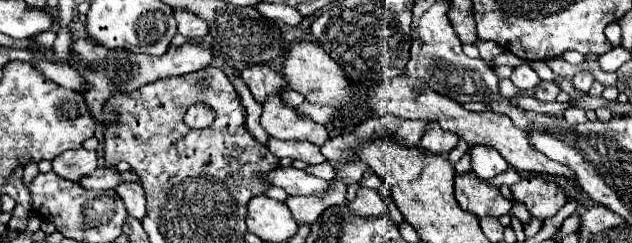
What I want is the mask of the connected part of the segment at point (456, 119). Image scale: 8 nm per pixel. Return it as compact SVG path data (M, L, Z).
M403 75L393 81L383 81L375 89L369 89L369 109L373 109L377 115L397 115L403 119L437 121L441 125L441 129L457 133L469 145L481 143L481 145L489 145L493 149L497 149L513 169L527 171L527 173L547 173L547 175L557 175L557 177L575 181L577 197L583 199L583 195L585 195L583 189L577 185L575 177L565 177L567 167L545 157L537 149L533 149L533 145L529 145L529 141L523 139L523 129L515 127L511 123L511 119L503 113L493 113L493 111L471 113L471 111L463 109L461 105L457 105L455 101L449 101L447 97L437 97L437 93L431 93L431 89L425 89L425 85L421 85L419 81L409 81L409 77L403 77Z

